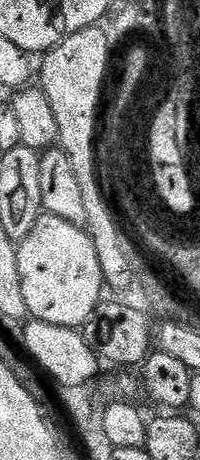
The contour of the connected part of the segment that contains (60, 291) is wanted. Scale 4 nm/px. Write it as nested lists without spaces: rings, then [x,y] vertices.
[[[42,213],[39,221],[35,221],[35,229],[20,240],[17,260],[23,301],[27,301],[29,315],[34,319],[80,328],[102,302],[101,290],[106,290],[107,284],[99,269],[99,253],[95,253],[95,245],[91,245],[84,226]]]

